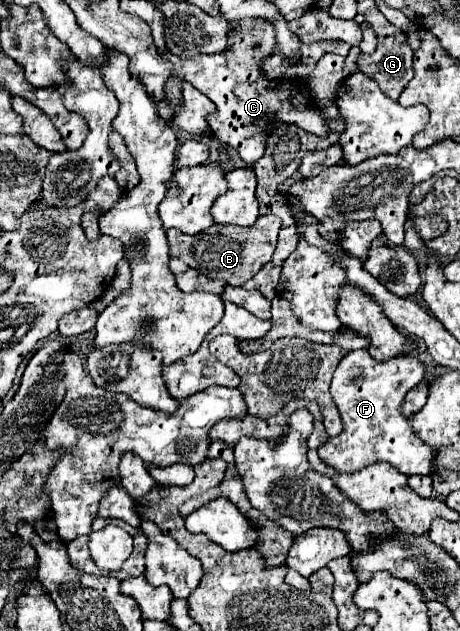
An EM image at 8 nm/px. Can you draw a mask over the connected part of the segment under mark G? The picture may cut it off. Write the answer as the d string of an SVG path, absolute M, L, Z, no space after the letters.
M377 22L379 46L371 56L359 58L359 68L369 78L379 82L389 98L397 100L413 78L413 50L407 44L407 34L395 28L389 30L385 22Z

